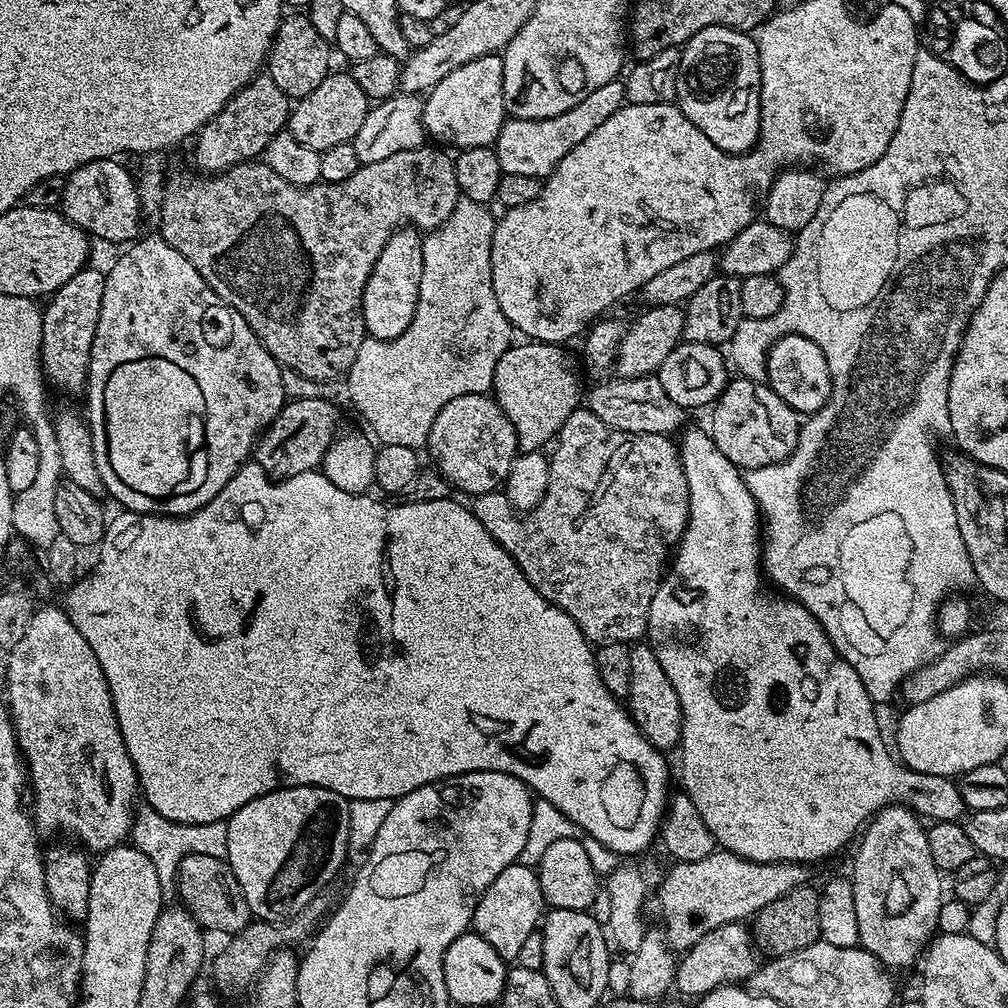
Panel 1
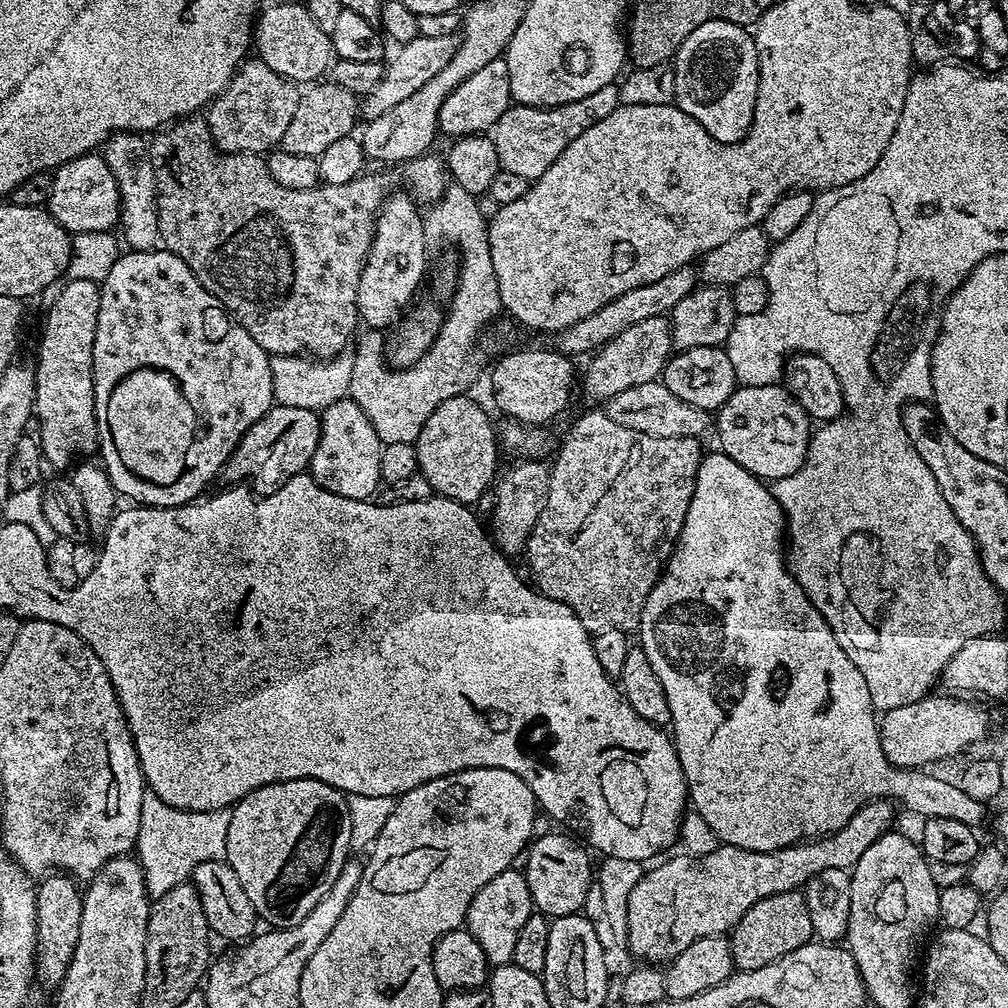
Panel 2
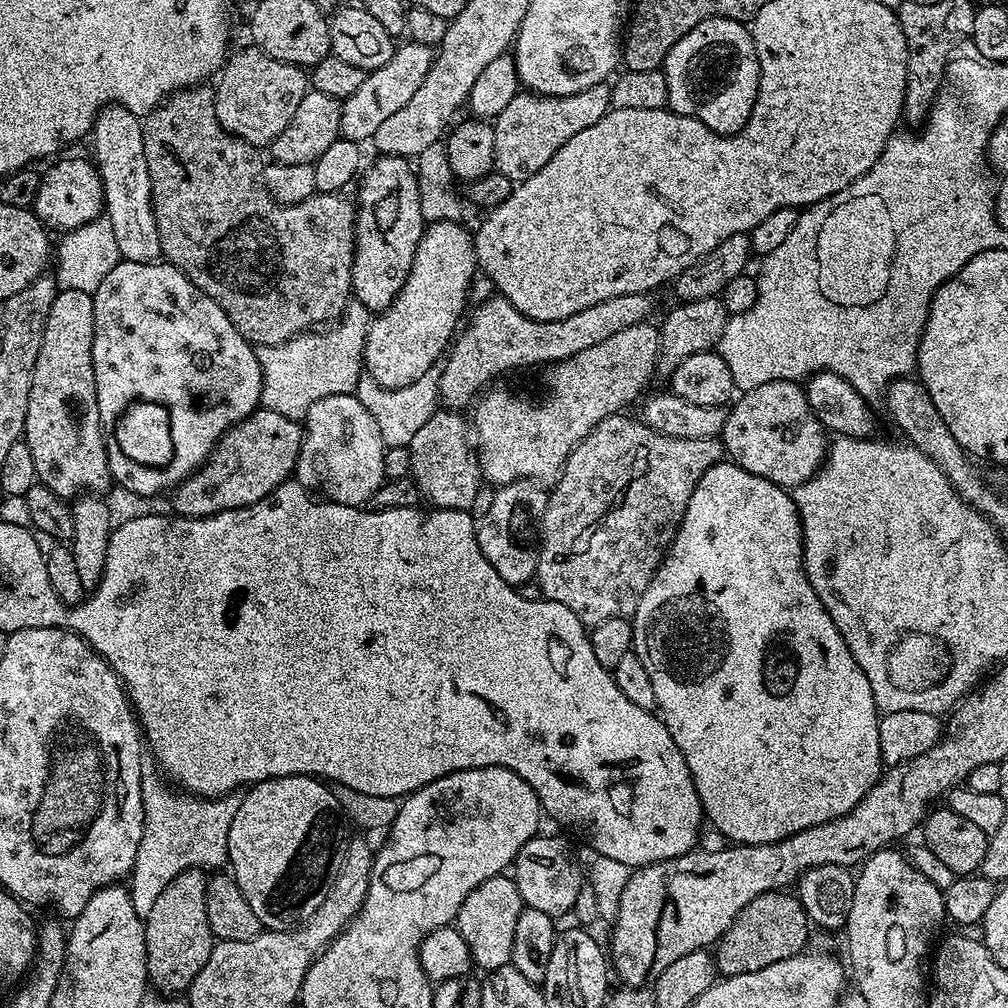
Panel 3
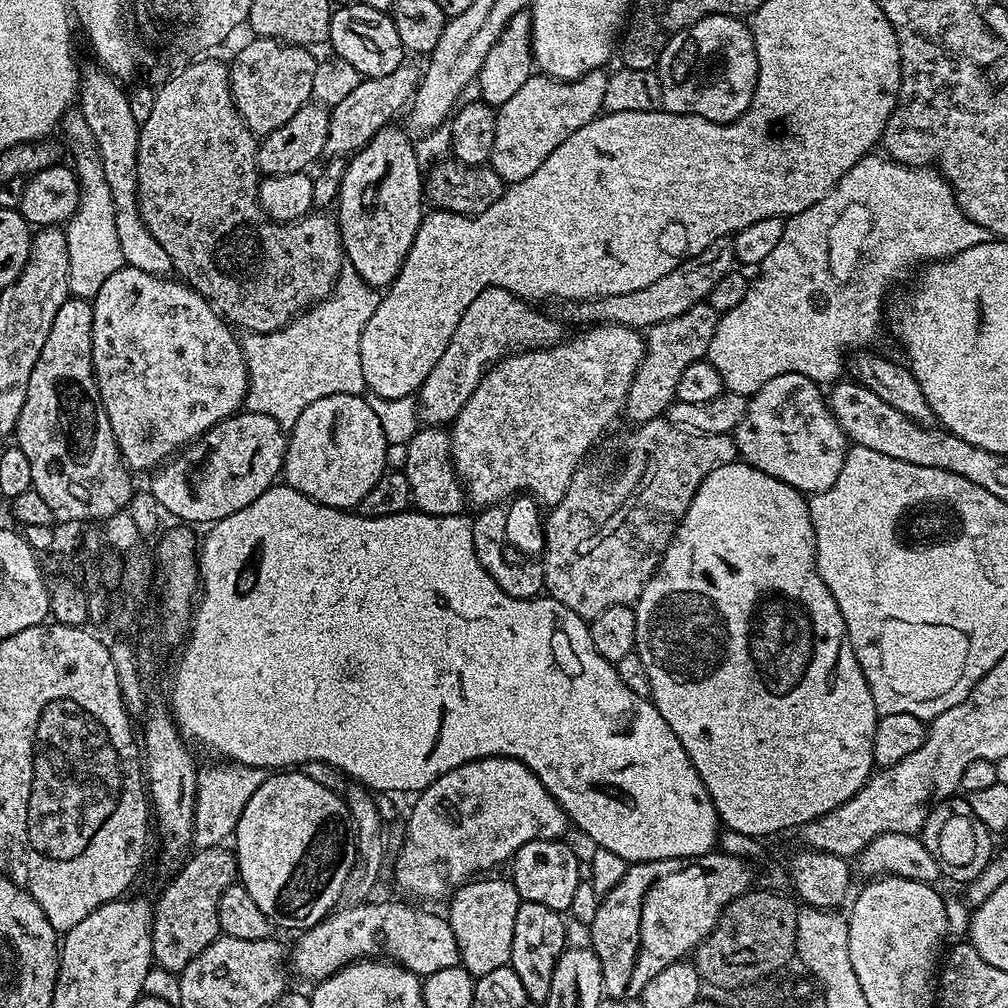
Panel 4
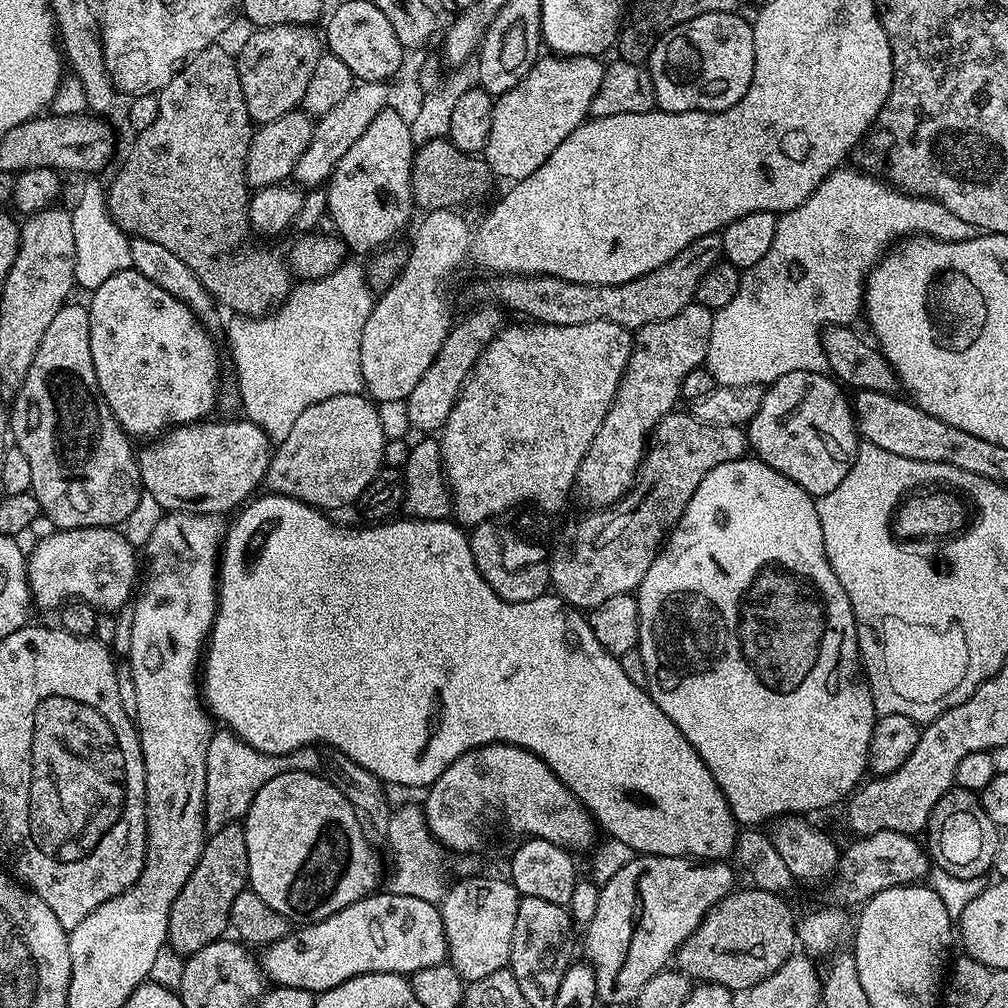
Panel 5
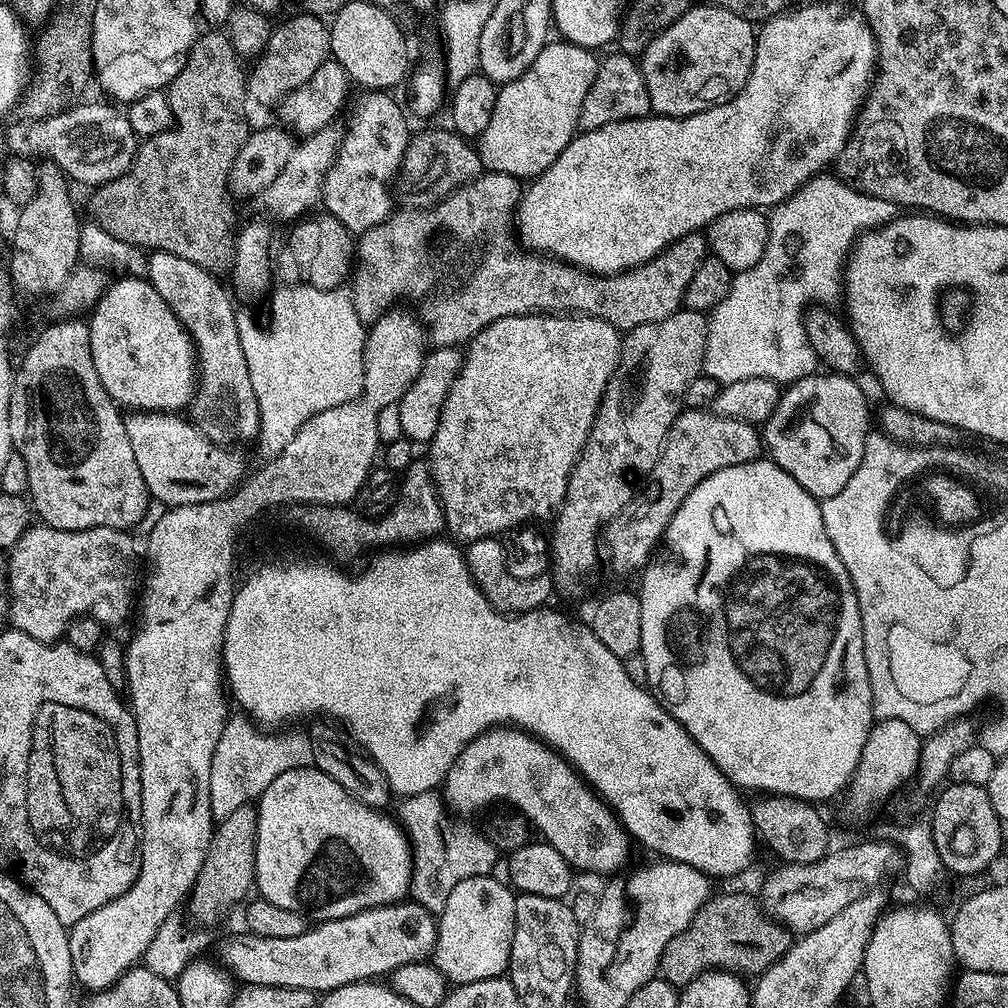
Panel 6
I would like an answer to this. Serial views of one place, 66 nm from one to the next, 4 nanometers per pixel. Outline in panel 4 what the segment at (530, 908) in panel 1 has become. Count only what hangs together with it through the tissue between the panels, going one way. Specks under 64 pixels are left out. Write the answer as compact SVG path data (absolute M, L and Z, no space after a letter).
M472 878L460 885L451 893L447 901L448 912L446 919L450 930L454 930L454 942L458 942L460 951L460 964L474 978L479 978L490 974L490 970L509 967L510 950L514 942L514 917L518 915L518 906L521 898L517 894L511 879L504 880L484 880L488 878Z

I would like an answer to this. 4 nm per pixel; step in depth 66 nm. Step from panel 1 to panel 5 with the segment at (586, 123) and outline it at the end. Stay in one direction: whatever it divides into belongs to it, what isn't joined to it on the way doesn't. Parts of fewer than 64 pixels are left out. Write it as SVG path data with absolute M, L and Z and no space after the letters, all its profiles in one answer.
M544 54L506 94L495 97L490 134L482 158L493 177L524 182L562 146L569 134L589 119L592 99L604 77L605 65L594 56Z

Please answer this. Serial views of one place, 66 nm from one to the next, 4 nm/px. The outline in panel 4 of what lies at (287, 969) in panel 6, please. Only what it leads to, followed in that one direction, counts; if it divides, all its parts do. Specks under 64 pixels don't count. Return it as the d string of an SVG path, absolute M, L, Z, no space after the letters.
M384 900L381 904L365 902L341 907L320 921L313 928L305 928L299 933L296 945L290 948L290 968L311 982L325 980L345 964L373 955L372 948L384 943L395 963L409 968L421 978L438 970L455 968L460 964L458 942L454 942L454 930L450 930L443 915L419 912L412 904L400 900Z

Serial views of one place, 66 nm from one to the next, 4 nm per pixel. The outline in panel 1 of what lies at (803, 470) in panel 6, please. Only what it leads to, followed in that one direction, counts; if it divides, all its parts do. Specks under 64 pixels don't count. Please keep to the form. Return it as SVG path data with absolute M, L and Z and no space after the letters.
M729 379L711 412L712 441L741 470L781 463L796 451L802 440L801 413L782 402L764 382L755 384L752 380Z

